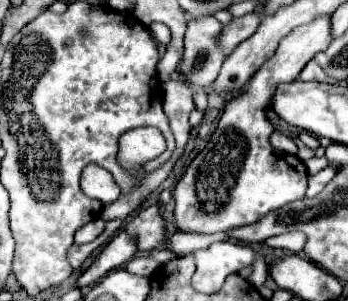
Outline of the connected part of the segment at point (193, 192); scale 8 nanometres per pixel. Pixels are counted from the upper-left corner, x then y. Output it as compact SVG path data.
M320 16L312 24L296 28L280 42L276 54L248 80L246 88L226 104L206 148L190 162L172 192L176 202L174 218L182 232L214 234L254 224L268 212L304 198L306 166L298 156L272 148L270 134L274 128L268 122L266 110L270 108L276 88L282 82L294 82L314 54L326 50L330 42L330 16Z

